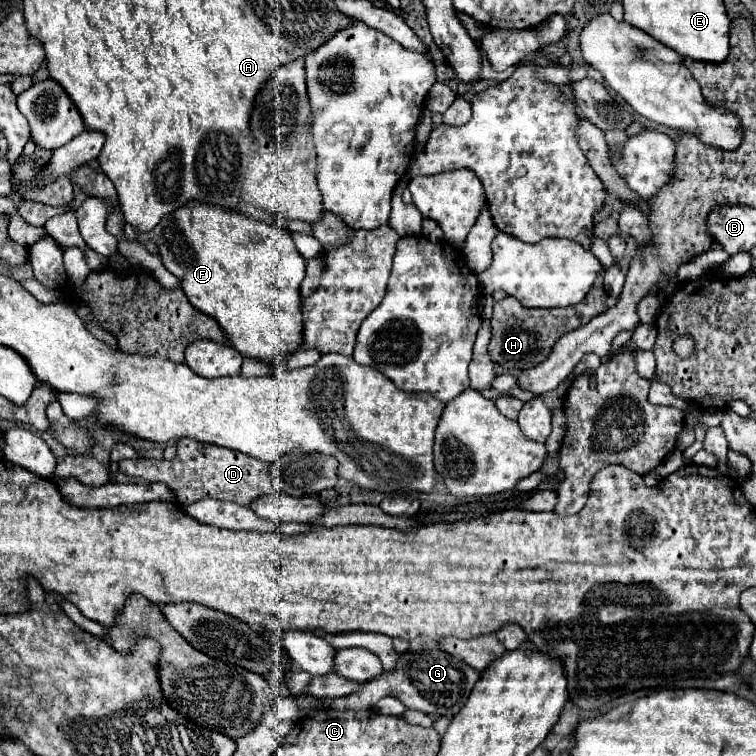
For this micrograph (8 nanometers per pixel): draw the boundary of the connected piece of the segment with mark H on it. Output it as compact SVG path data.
M593 287L593 291L585 297L585 301L573 305L573 307L563 307L563 309L525 309L519 305L519 317L517 317L517 299L507 297L499 303L495 303L495 313L493 313L493 339L489 343L489 355L493 363L507 371L523 371L529 367L535 367L543 363L557 339L579 325L585 325L591 321L591 317L601 315L607 311L605 305L607 291L603 287Z

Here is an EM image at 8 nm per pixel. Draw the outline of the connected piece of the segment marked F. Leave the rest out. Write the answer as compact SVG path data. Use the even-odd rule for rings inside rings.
M195 201L177 209L171 217L163 217L147 237L157 243L163 265L181 281L181 289L189 303L219 323L233 349L237 349L243 357L267 363L275 369L285 369L289 355L299 351L303 345L299 287L305 277L305 259L299 255L289 233L241 213L209 209L209 205Z

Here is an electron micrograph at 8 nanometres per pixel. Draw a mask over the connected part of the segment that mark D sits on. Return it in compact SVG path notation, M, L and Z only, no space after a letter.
M181 439L177 441L177 457L171 463L153 463L145 459L123 459L117 463L119 471L131 477L141 477L147 483L167 483L175 493L177 499L185 505L189 501L199 501L205 497L233 501L239 505L247 505L261 495L275 493L271 483L269 465L255 457L247 457L241 451L231 451L225 447L215 445L201 445L199 441Z

